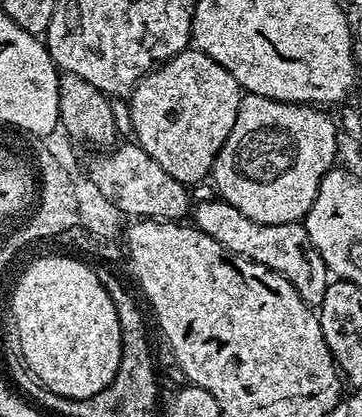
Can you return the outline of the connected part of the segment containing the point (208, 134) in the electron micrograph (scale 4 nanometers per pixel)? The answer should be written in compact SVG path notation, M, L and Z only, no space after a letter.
M183 50L143 76L128 96L129 119L133 122L134 133L137 134L136 142L179 182L192 185L200 179L208 180L213 163L235 125L242 94L241 86L227 69L223 69L223 65L211 61L211 57L199 50Z

